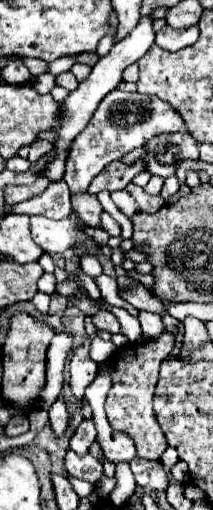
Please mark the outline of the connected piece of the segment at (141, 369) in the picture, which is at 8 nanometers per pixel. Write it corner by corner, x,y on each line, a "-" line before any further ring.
163,333
161,337
147,341
143,345
127,345
113,357
113,365
115,365
113,387
105,403
107,419
113,431
127,433
133,439
137,447
137,455
143,459
159,459
167,447
167,439
155,419
153,397
155,383
159,378
159,365
169,355
171,349
173,349
173,335

